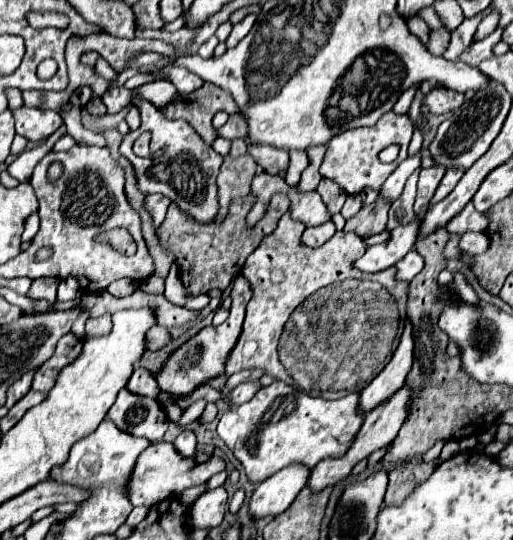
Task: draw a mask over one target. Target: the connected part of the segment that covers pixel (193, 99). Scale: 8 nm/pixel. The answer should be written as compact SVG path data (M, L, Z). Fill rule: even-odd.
M203 82L201 88L197 88L195 92L177 98L175 102L171 102L169 106L159 108L163 112L165 118L175 120L175 118L183 118L187 120L207 144L213 144L213 140L217 138L217 132L213 128L213 116L217 110L225 110L227 114L235 114L235 102L233 98L229 98L229 92L221 90L215 84Z

